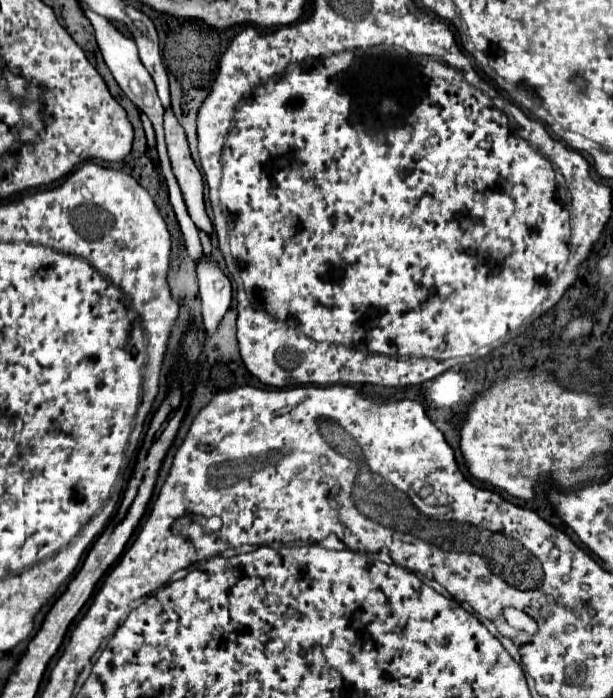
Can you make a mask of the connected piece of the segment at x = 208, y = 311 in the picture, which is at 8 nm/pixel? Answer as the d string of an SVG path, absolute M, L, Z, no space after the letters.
M209 256L199 258L197 278L203 302L203 324L207 334L213 334L231 304L231 282Z

